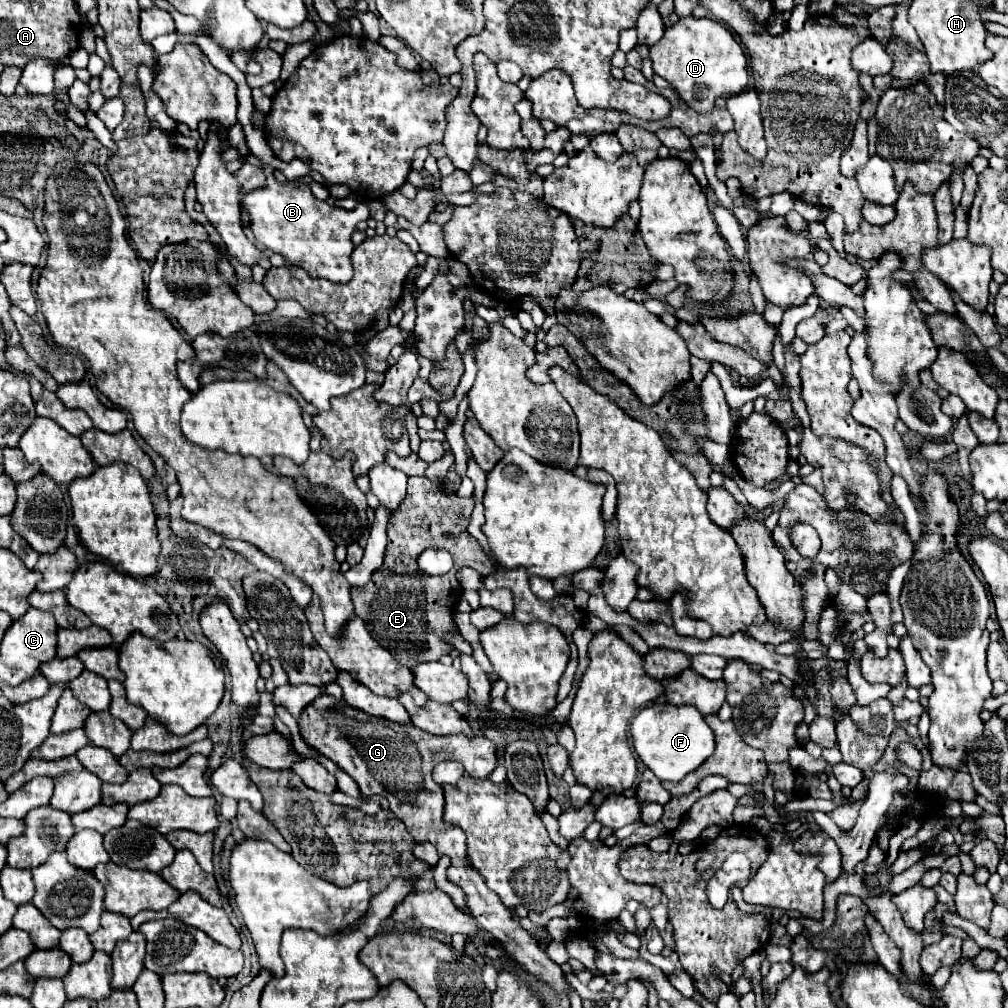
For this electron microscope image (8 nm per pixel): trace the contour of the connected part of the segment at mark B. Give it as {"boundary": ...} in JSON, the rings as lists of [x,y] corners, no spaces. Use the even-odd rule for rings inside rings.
{"boundary":[[[267,166],[266,185],[261,191],[245,195],[243,207],[249,211],[255,239],[285,257],[289,265],[305,269],[313,279],[327,279],[331,283],[349,283],[353,277],[351,253],[355,249],[351,235],[355,225],[369,217],[365,203],[359,203],[353,211],[335,209],[333,205],[313,197],[309,185],[297,185],[297,181],[279,183],[272,166]]]}

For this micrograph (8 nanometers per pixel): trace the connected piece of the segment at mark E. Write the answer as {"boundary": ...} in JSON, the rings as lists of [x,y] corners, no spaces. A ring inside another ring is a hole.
{"boundary":[[[409,477],[407,497],[389,517],[389,543],[381,571],[373,575],[369,585],[351,589],[355,615],[365,623],[371,637],[405,667],[415,667],[423,661],[439,661],[441,655],[449,655],[453,651],[453,645],[445,641],[445,635],[455,629],[453,607],[459,599],[455,597],[457,569],[477,567],[481,575],[495,571],[495,567],[487,563],[487,555],[479,543],[467,533],[471,511],[473,499],[461,499],[453,493],[443,493],[441,485],[429,481],[427,477]],[[427,547],[447,549],[453,555],[455,565],[445,577],[429,577],[419,569],[417,557]],[[389,577],[393,577],[393,591],[385,587]]]}

